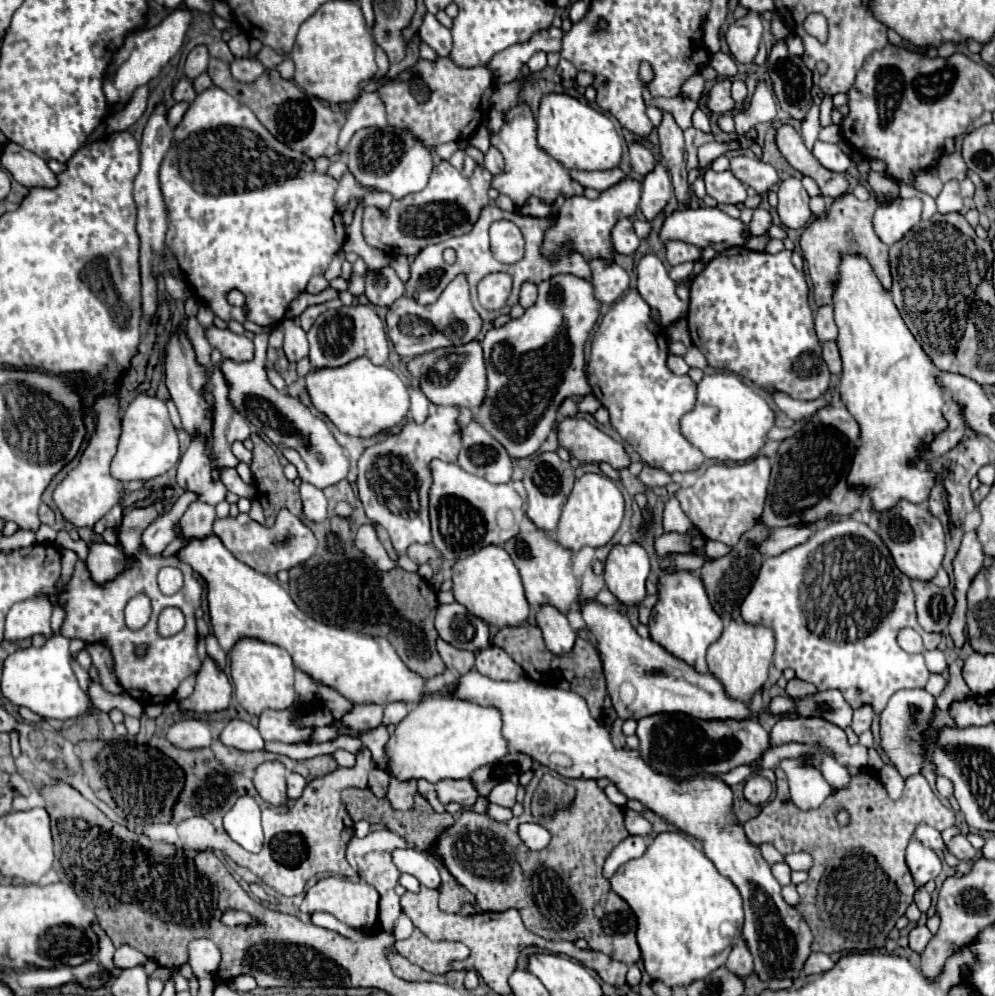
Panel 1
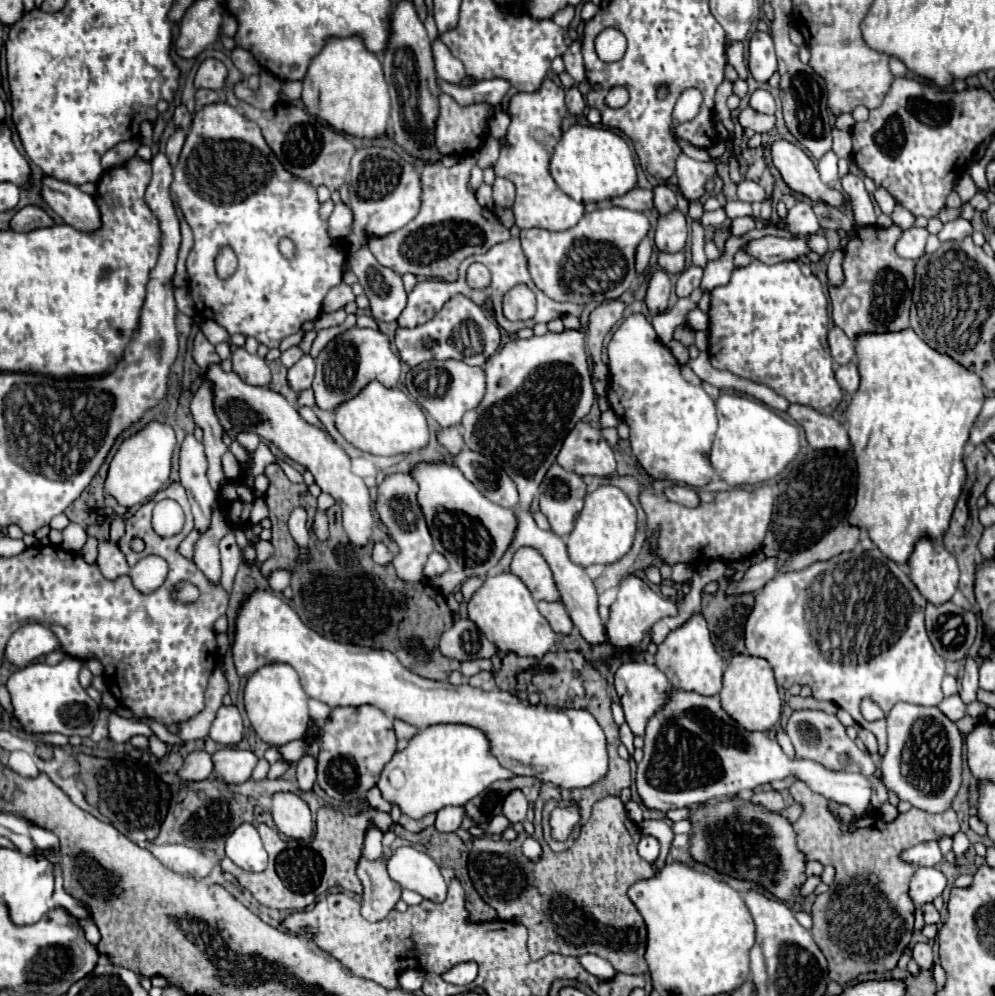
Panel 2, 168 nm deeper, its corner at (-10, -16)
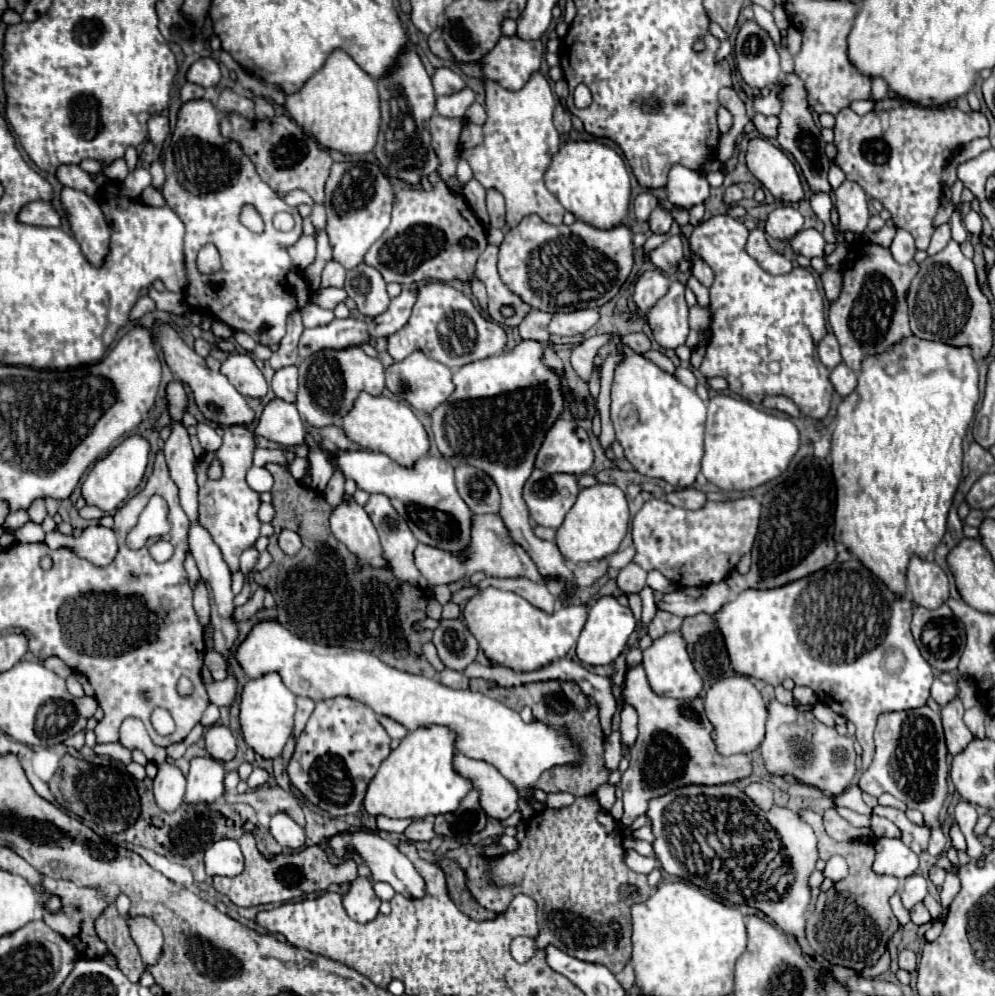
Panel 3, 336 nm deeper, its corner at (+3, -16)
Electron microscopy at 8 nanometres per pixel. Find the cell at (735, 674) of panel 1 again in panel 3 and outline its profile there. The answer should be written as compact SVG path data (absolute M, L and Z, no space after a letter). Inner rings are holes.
M729 676L717 680L705 694L705 714L713 722L715 744L719 754L731 756L739 752L753 752L765 736L765 722L767 722L767 704L759 690L749 682L745 676Z

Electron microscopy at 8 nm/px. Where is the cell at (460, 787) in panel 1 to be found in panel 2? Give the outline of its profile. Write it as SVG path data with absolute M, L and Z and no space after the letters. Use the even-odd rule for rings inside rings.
M442 808L436 814L434 828L438 832L456 832L462 820L464 820L464 808Z

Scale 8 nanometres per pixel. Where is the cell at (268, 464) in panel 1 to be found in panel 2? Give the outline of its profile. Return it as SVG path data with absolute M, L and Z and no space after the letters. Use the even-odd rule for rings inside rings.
M278 464L266 466L266 476L270 478L266 502L270 508L272 546L276 554L260 566L260 572L264 578L270 576L272 570L280 568L292 572L292 604L300 620L308 628L330 640L390 650L408 670L416 672L418 676L430 680L448 680L450 672L456 670L460 662L442 656L442 652L438 650L442 632L446 632L454 622L444 596L430 584L400 580L392 564L376 564L372 560L372 546L354 546L342 528L338 504L326 510L330 526L328 540L318 540L312 534L308 556L302 558L298 544L288 532L288 516L292 508L304 506L314 518L318 512L316 498L308 492L306 484L292 484Z

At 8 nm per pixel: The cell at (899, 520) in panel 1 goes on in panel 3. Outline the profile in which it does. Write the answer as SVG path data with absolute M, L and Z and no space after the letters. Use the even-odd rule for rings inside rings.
M913 556L907 568L907 586L917 606L939 608L949 598L949 578L937 562Z

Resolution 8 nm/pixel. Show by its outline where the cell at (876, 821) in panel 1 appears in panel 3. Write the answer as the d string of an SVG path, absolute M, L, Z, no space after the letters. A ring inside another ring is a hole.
M801 810L799 818L807 822L817 836L819 858L827 856L843 856L849 864L849 874L835 882L835 886L827 892L821 892L815 904L815 918L807 920L805 936L813 952L827 958L831 964L847 966L853 970L863 970L865 966L873 966L887 948L889 938L897 932L899 922L891 912L889 898L895 894L899 886L899 878L895 876L879 876L873 872L875 848L871 842L837 842L833 840L825 828L821 814L813 810Z

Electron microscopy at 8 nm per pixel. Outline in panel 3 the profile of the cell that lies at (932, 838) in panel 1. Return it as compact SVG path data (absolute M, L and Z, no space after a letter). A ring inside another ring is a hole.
M879 838L875 850L877 856L873 862L873 870L877 874L907 878L919 868L919 856L899 838Z

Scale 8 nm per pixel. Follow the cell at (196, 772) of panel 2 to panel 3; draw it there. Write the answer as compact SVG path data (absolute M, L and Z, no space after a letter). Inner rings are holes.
M169 762L159 764L157 768L159 768L159 772L157 772L155 784L153 784L155 800L157 800L159 808L163 808L165 812L175 812L179 808L179 804L183 802L187 778L177 766L173 766Z

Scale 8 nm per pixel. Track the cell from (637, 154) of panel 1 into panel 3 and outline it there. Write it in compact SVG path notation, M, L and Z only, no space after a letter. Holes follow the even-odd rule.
M661 204L655 206L655 210L653 210L651 216L649 216L649 226L651 226L651 230L653 230L655 234L665 234L665 232L669 232L671 222L673 222L671 214L669 214Z

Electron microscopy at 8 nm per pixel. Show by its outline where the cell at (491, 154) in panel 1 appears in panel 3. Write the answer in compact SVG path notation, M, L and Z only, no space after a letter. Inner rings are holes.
M495 188L487 190L487 210L489 210L489 218L491 218L491 226L505 230L505 200L503 194L497 192Z

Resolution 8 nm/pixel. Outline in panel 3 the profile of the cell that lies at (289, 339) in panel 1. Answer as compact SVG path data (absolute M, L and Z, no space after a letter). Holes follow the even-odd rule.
M285 366L285 368L277 370L273 376L273 382L271 382L271 390L275 392L275 396L285 402L295 402L297 376L299 376L297 366Z

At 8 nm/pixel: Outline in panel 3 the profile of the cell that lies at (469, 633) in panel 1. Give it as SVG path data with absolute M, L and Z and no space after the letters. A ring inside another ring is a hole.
M441 620L435 628L433 644L447 668L465 670L477 658L477 640L463 620Z

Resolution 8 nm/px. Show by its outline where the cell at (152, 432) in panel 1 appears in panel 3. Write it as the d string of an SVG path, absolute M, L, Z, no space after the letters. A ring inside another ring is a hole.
M135 434L125 438L119 446L115 446L105 458L101 458L91 472L87 474L85 482L83 482L83 498L87 500L87 504L99 506L103 512L113 512L119 508L121 502L125 502L129 498L131 492L135 492L135 488L143 482L143 476L147 472L147 464L149 464L149 452L151 452L151 444Z

